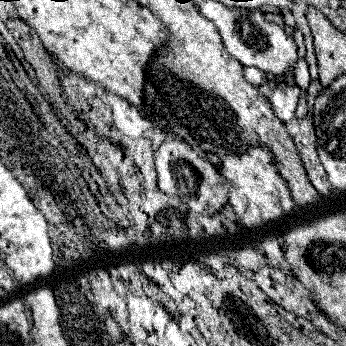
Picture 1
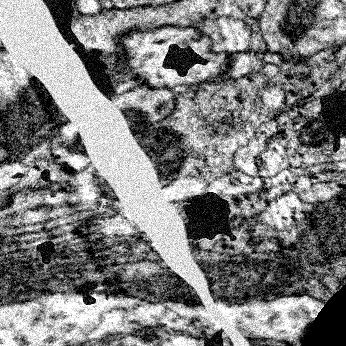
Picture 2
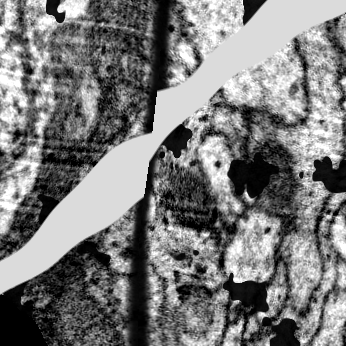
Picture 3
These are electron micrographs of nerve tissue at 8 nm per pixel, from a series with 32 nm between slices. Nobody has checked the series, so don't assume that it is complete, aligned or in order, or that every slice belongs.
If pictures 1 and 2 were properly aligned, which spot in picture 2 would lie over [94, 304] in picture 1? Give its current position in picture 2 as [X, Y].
[238, 258]

